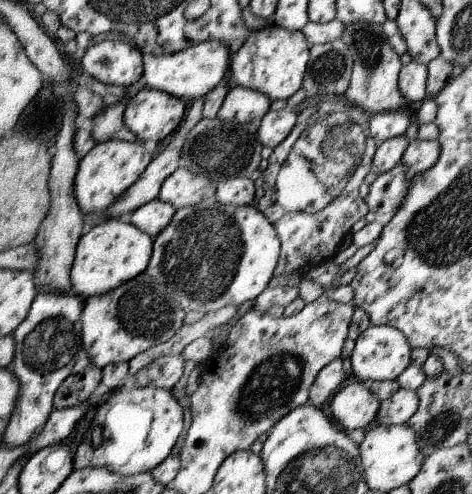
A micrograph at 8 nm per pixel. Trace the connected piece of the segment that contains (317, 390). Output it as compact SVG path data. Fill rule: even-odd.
M340 357L327 364L318 372L316 380L312 383L307 403L316 408L322 408L324 404L328 404L334 394L340 390L346 375L342 369Z

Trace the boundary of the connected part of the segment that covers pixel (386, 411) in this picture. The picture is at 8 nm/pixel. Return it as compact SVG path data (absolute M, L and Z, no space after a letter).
M400 388L396 394L380 403L376 414L376 424L386 427L404 424L414 416L418 404L415 390Z

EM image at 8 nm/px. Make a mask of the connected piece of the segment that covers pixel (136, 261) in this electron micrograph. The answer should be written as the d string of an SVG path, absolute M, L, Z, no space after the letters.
M119 218L96 224L90 232L80 237L76 245L76 256L70 269L72 293L87 299L110 292L128 280L134 280L148 268L154 250L153 244L148 233L142 232L132 223L122 222Z

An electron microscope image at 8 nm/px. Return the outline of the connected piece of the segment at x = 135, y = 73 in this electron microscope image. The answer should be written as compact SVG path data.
M96 42L84 53L80 64L83 72L102 84L128 87L143 79L142 53L128 42Z

